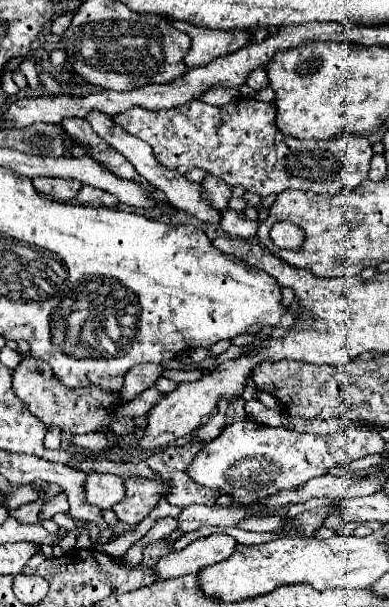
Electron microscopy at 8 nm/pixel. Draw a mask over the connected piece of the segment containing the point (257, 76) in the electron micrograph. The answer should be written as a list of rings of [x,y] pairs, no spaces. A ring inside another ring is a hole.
[[[258,67],[258,69],[254,69],[254,71],[248,75],[248,79],[246,79],[246,85],[248,85],[250,89],[258,91],[260,87],[264,87],[264,85],[266,85],[266,81],[268,81],[266,69]]]

